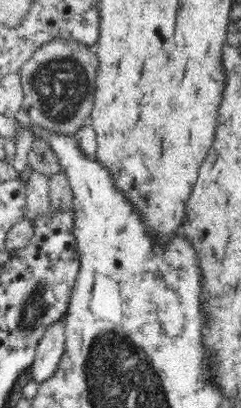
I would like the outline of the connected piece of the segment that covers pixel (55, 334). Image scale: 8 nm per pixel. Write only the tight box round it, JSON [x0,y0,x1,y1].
[31,322,66,386]

